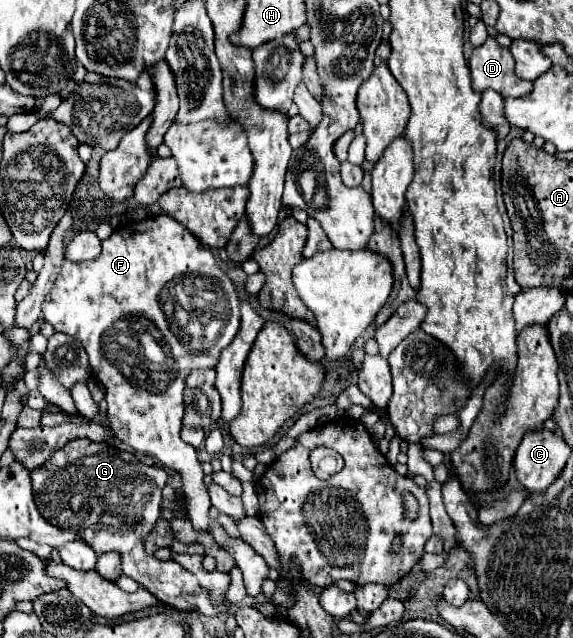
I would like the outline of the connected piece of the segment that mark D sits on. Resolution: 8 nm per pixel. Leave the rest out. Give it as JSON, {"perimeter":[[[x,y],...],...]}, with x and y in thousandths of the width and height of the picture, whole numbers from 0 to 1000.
{"perimeter":[[[864,58],[825,77],[818,89],[818,108],[825,124],[825,139],[843,146],[846,139],[864,139],[874,152],[916,152],[927,139],[927,127],[909,127],[895,114],[895,89],[888,77],[874,74]]]}

